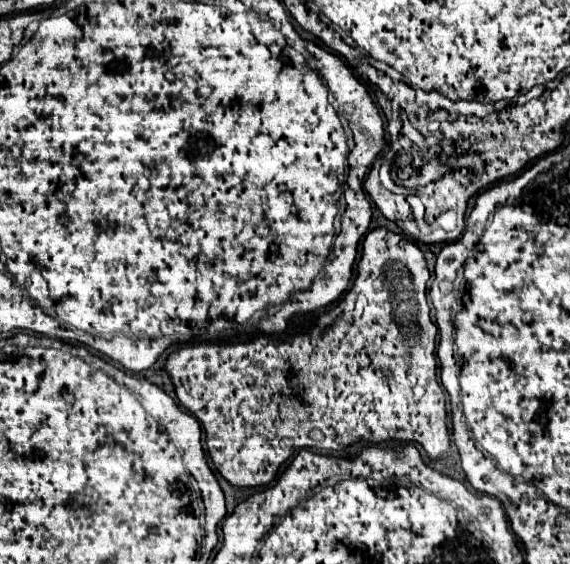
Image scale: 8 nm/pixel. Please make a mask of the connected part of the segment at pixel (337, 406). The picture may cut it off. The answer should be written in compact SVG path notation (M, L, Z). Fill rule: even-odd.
M377 227L373 231L367 233L365 243L363 243L363 255L361 261L357 265L357 277L353 281L353 285L347 289L347 293L341 297L341 301L337 301L337 305L333 305L329 309L329 319L331 323L327 323L325 327L311 327L307 333L299 333L299 335L291 335L285 341L275 341L275 343L267 343L263 345L263 339L253 339L248 343L207 343L198 342L190 343L175 349L167 361L165 361L165 371L171 377L173 385L175 385L175 393L179 403L191 413L195 415L195 419L201 421L201 427L205 431L205 443L207 443L207 451L209 457L213 461L213 465L217 467L217 471L233 485L233 487L263 487L269 485L279 467L293 455L293 449L299 447L311 447L313 451L335 451L335 449L345 449L349 445L355 445L359 441L367 441L367 443L383 443L383 441L397 441L397 443L419 443L425 453L429 455L431 461L443 459L449 455L451 449L451 437L449 437L449 429L447 429L447 401L445 401L445 391L441 387L441 383L437 381L437 361L435 361L435 335L437 335L437 327L431 323L429 317L429 305L425 299L425 289L427 289L427 281L429 281L429 269L425 263L425 255L423 251L407 237L393 233L385 227ZM287 365L293 365L295 371L299 371L299 381L301 381L301 397L289 389L289 381L287 381ZM421 385L425 387L425 395L415 403L413 399L413 387Z

